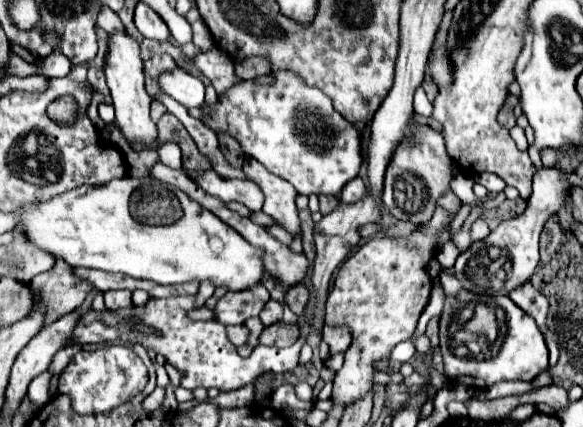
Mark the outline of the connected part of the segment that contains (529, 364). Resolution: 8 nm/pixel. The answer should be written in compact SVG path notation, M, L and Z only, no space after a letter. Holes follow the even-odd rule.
M461 290L461 294L457 298L447 296L445 308L443 308L443 314L441 314L439 338L441 338L445 374L451 380L455 380L459 384L465 384L465 386L491 388L493 384L503 382L503 380L529 380L531 382L535 376L539 376L547 368L549 352L547 352L541 330L537 328L535 320L531 316L527 316L509 296L479 298L479 296L475 296L467 290ZM469 302L485 302L489 306L499 306L505 312L507 336L499 342L499 348L493 346L493 354L491 354L491 350L485 350L485 348L469 348L469 344L461 342L461 338L459 338L459 320L457 320L457 316Z

